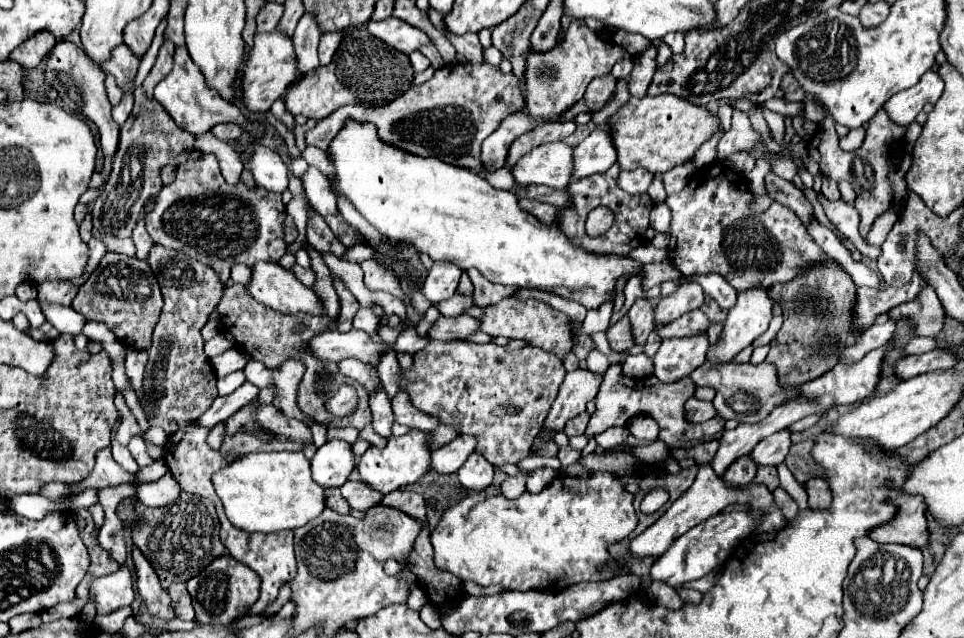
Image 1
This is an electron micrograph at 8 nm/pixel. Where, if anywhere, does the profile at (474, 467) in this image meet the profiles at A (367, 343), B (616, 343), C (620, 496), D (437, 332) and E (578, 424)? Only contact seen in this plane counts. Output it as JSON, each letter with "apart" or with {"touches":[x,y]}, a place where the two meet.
{"A":"apart","B":"apart","C":{"touches":[476,491]},"D":"apart","E":"apart"}

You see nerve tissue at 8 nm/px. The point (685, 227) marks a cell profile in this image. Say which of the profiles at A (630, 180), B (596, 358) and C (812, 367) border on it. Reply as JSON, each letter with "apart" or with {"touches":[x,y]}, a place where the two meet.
{"A":"apart","B":"apart","C":{"touches":[798,275]}}

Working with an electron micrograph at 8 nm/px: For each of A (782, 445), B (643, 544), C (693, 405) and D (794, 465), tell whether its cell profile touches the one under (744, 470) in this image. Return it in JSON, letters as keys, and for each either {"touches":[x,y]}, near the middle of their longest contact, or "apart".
{"A":{"touches":[752,460]},"B":{"touches":[734,487]},"C":"apart","D":"apart"}

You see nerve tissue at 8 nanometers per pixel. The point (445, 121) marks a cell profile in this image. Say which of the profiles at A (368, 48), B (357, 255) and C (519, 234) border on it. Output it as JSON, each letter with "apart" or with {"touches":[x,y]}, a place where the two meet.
{"A":{"touches":[364,105]},"B":"apart","C":{"touches":[398,148]}}

